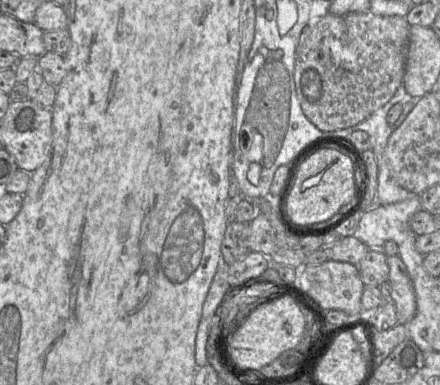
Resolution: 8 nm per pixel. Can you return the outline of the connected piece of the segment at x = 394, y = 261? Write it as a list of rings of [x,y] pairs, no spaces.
[[[387,256],[388,282],[391,286],[390,300],[395,306],[398,323],[406,325],[416,314],[416,298],[412,280],[401,258]]]

